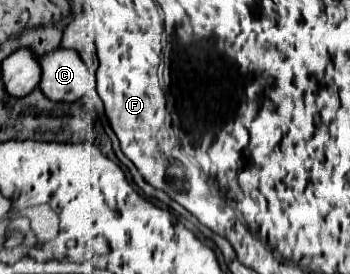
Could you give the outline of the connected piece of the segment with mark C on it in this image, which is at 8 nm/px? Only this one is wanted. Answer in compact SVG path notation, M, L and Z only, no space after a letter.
M54 49L50 53L38 55L38 65L42 71L38 89L50 101L72 103L84 95L88 69L76 51Z

